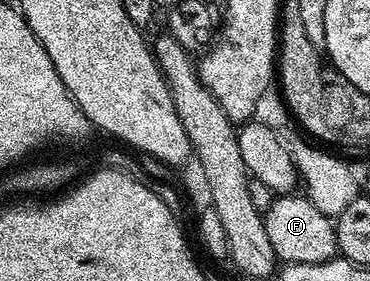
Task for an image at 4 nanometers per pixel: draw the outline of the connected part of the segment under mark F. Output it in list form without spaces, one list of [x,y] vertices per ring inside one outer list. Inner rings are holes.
[[[304,195],[275,196],[274,202],[264,210],[262,222],[264,223],[264,231],[268,233],[268,243],[272,243],[272,251],[279,262],[287,265],[292,263],[324,263],[330,261],[338,253],[338,236],[334,230],[335,222]]]

